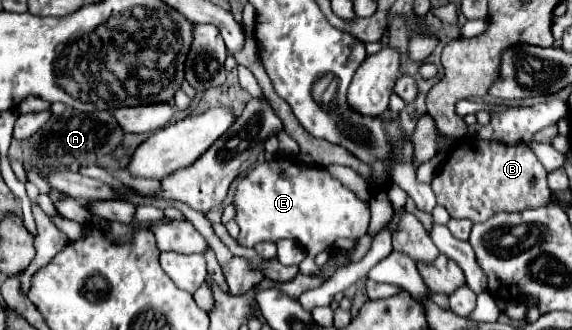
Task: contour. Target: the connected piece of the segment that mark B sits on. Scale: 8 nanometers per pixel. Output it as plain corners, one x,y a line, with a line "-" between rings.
477,141
473,147
459,145
447,155
431,187
437,195
437,203
443,205
453,219
469,219
473,223
487,221
501,211
519,213
535,209
551,199
547,171
525,143
505,145
499,141

